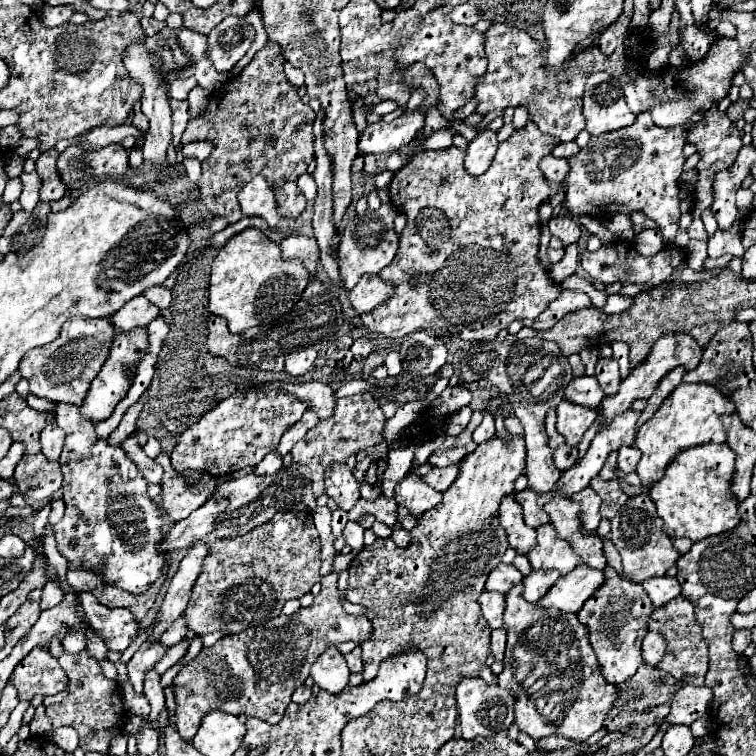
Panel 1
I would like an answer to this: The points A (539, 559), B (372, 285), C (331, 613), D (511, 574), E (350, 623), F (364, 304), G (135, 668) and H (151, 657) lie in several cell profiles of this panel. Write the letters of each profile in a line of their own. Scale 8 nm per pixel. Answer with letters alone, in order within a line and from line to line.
A
B F
C E
D
G H

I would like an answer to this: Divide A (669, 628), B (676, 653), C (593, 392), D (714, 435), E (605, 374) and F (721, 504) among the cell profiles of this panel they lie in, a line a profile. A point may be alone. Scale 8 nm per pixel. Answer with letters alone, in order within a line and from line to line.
A B
C
D
E
F

